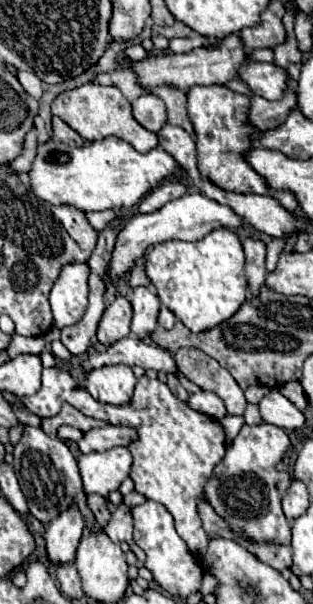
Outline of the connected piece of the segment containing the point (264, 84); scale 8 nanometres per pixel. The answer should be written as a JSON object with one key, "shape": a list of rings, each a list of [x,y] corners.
{"shape":[[[249,61],[245,67],[241,67],[241,81],[245,81],[255,95],[273,101],[281,99],[291,83],[287,69],[275,63],[257,63],[257,61]]]}

